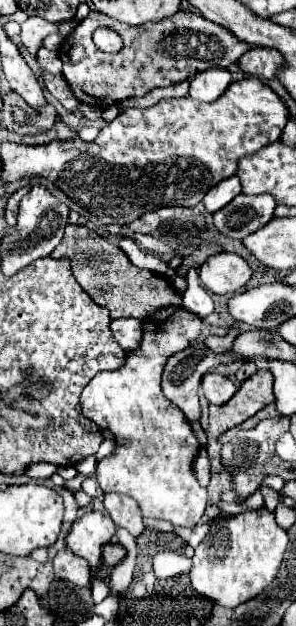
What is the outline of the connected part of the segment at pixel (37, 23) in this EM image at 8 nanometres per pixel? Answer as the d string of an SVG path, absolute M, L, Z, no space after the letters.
M30 17L22 23L22 45L30 51L30 55L36 59L38 49L42 47L42 39L50 33L56 33L58 25L46 23L40 17Z

